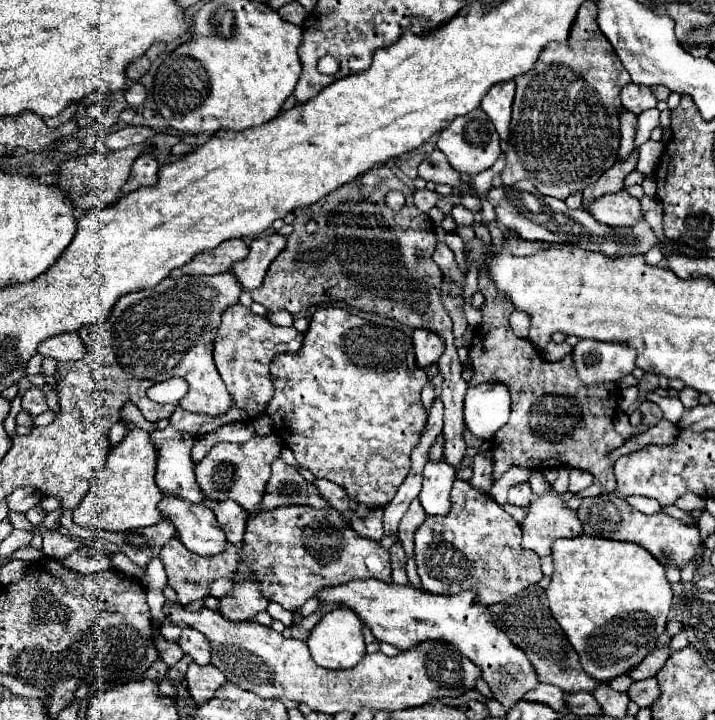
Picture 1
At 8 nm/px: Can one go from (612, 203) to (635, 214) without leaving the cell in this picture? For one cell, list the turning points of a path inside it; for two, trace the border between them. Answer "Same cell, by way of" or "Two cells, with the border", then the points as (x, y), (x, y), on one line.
Same cell, by way of (634, 211)

